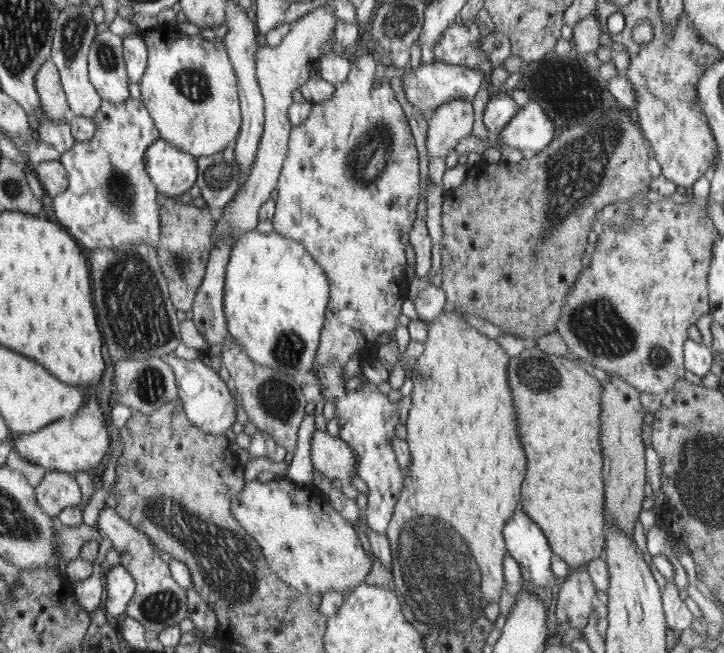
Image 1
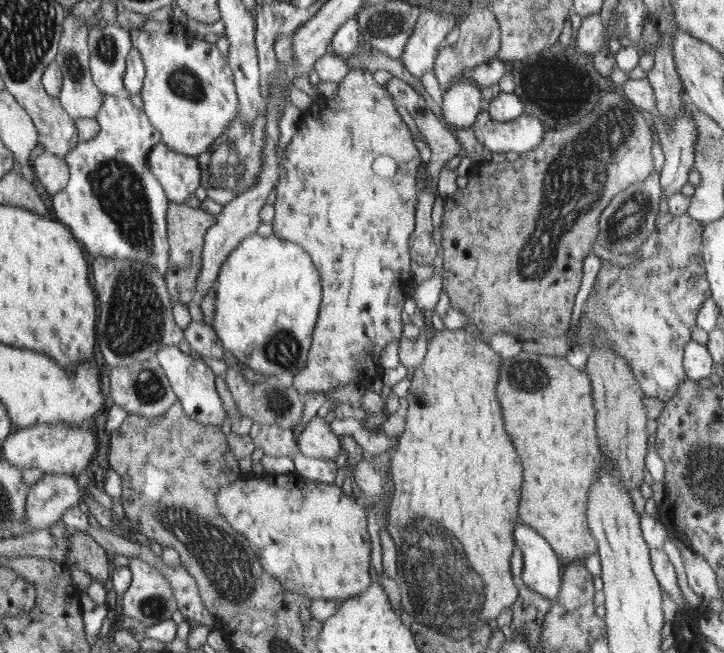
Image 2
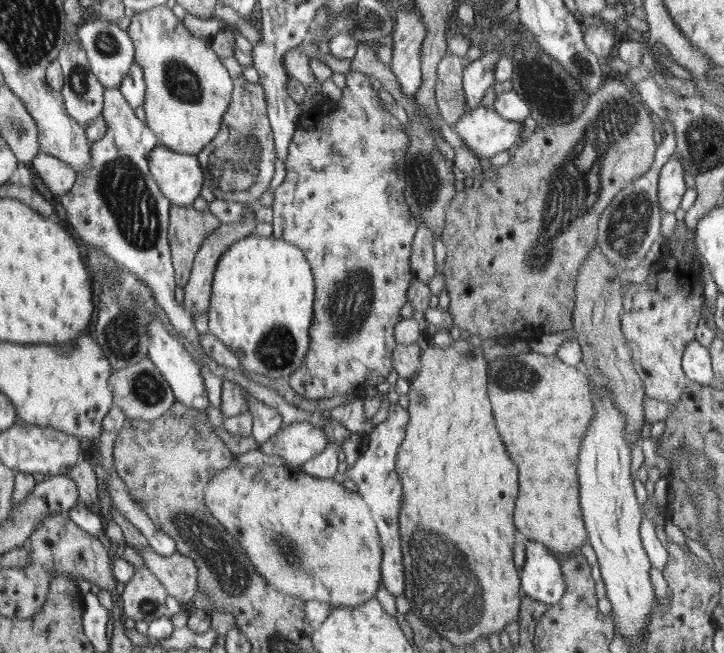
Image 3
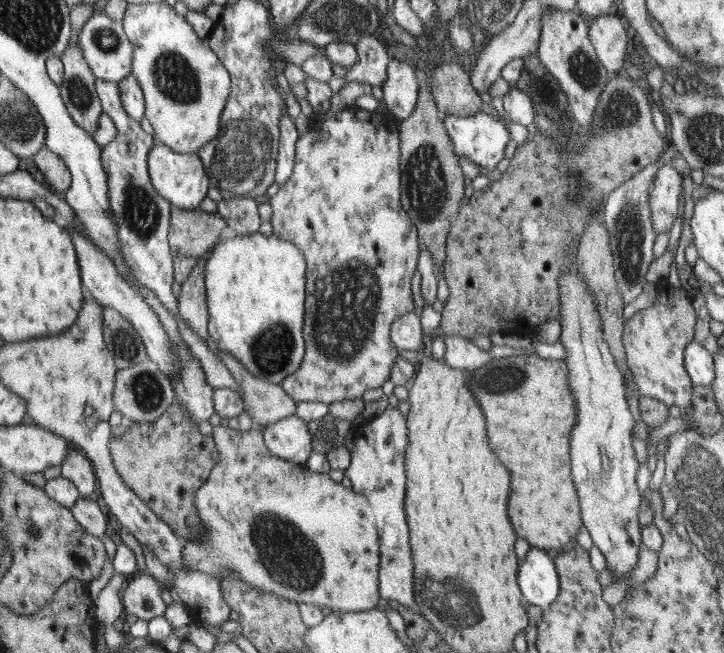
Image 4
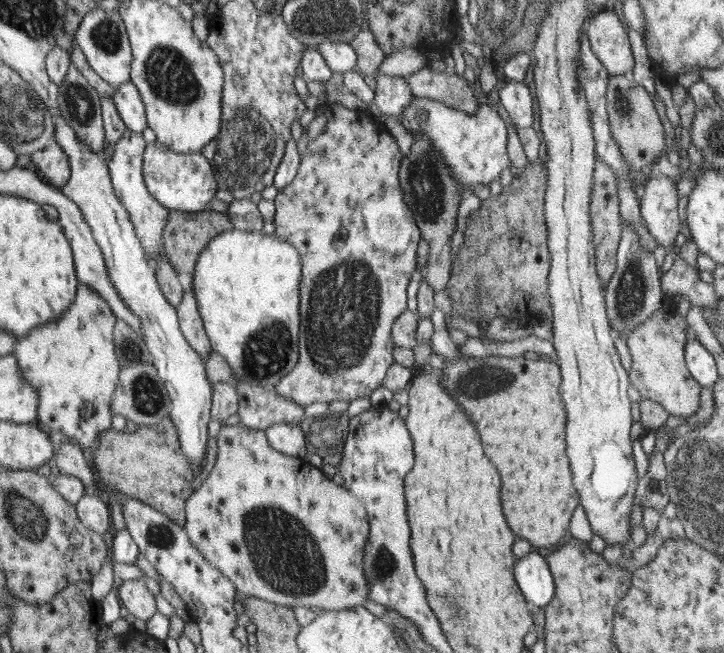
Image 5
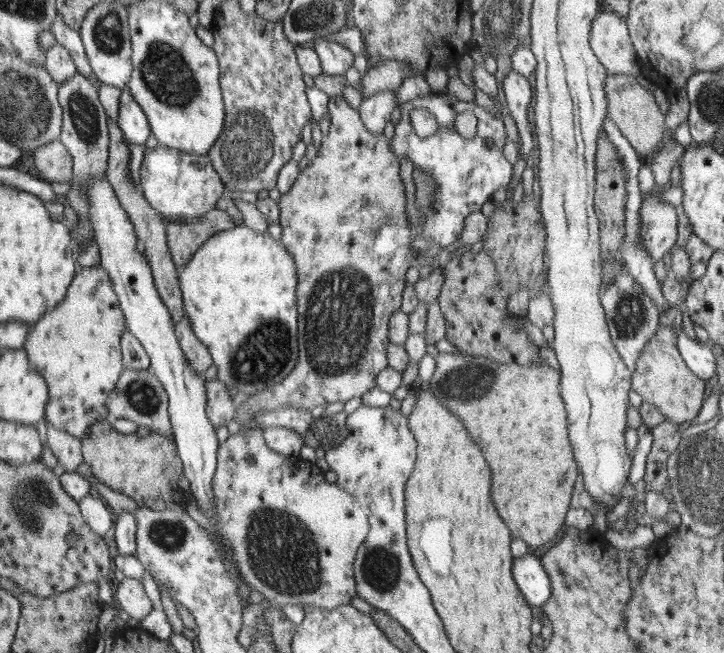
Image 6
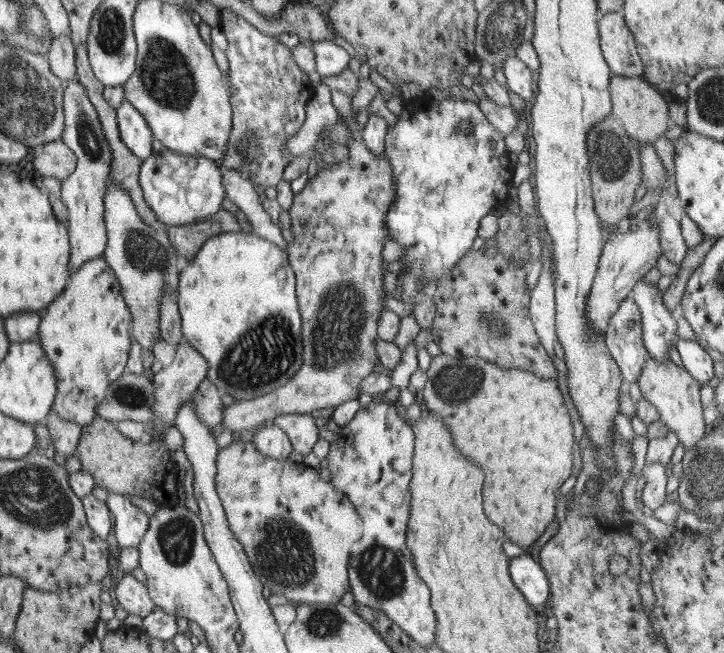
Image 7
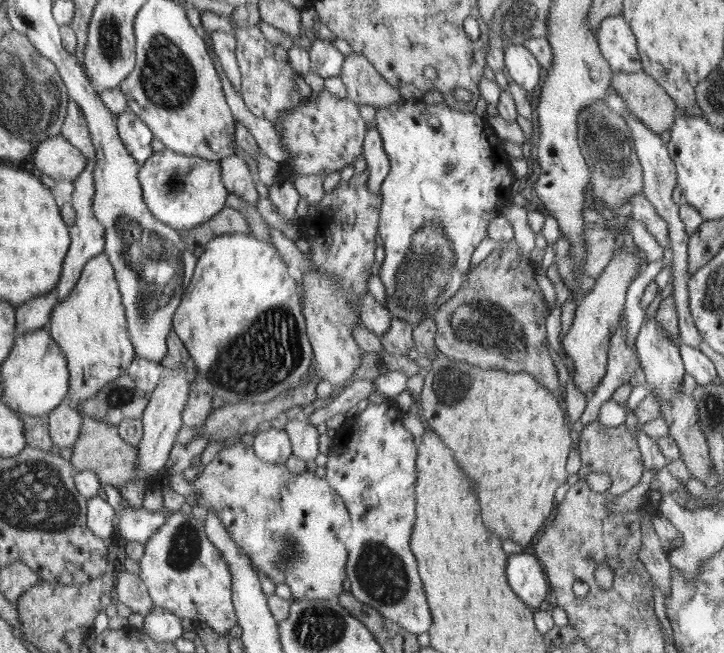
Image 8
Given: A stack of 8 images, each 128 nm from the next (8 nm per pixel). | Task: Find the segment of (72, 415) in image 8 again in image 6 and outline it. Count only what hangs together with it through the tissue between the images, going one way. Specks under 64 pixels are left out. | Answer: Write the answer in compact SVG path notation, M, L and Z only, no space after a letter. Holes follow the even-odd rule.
M46 423L44 429L45 439L57 462L64 466L66 472L74 473L78 465L83 462L81 440L63 430L58 430L50 423Z

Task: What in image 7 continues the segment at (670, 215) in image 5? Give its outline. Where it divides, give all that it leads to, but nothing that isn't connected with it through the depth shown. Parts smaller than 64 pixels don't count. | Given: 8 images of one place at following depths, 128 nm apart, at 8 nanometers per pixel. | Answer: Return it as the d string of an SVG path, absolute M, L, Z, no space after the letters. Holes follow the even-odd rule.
M649 218L636 223L636 228L622 234L611 234L606 240L600 256L599 265L593 280L591 291L587 298L588 321L599 334L604 335L608 329L610 317L618 311L620 303L632 295L637 280L658 262L664 252L660 247L659 229L654 219Z

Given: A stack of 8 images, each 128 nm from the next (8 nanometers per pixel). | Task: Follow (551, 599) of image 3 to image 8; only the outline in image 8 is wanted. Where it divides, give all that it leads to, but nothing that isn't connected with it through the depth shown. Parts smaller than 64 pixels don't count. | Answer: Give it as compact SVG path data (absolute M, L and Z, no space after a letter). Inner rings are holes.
M525 550L512 554L512 564L508 564L508 580L512 580L512 588L524 596L524 602L534 608L542 608L542 600L548 592L548 582L544 580L542 568L534 554Z

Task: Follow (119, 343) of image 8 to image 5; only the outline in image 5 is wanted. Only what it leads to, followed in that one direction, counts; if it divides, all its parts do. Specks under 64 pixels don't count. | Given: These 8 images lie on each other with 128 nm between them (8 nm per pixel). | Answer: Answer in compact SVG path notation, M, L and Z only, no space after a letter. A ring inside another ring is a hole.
M79 284L79 292L74 302L68 307L62 319L35 328L27 335L18 338L12 354L19 360L19 367L39 393L39 422L51 433L82 446L88 453L99 447L99 436L110 429L110 402L116 390L120 374L120 361L115 348L115 325L118 318L111 310L111 305L100 293L85 284Z

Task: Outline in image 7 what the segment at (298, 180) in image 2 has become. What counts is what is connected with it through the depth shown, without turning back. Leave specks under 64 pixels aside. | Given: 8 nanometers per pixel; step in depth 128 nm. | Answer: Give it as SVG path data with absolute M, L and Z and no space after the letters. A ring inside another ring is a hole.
M331 89L331 101L342 121L349 130L347 148L350 158L338 165L327 165L319 169L313 179L299 194L294 194L285 216L287 226L294 235L294 242L286 246L287 256L295 271L298 304L304 308L304 360L303 366L290 382L278 387L274 392L252 400L235 400L222 413L225 430L242 432L271 423L277 416L288 413L311 413L322 408L334 408L339 404L358 398L362 381L372 374L374 364L379 362L376 338L378 338L379 318L383 314L382 297L388 292L384 288L382 274L384 267L382 251L384 238L389 235L386 217L399 192L391 161L385 153L375 154L367 147L364 135L358 130L356 115L352 109L352 98L341 90Z

